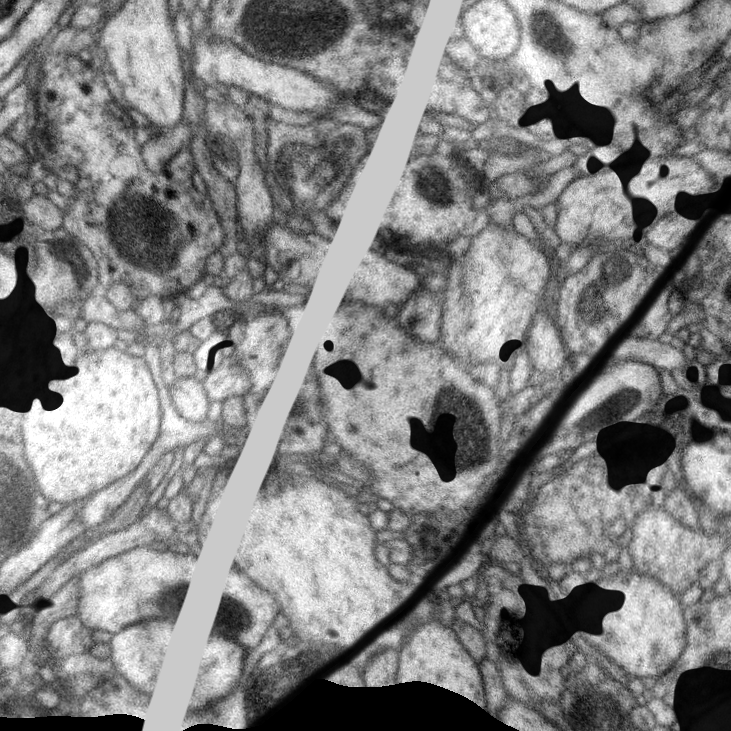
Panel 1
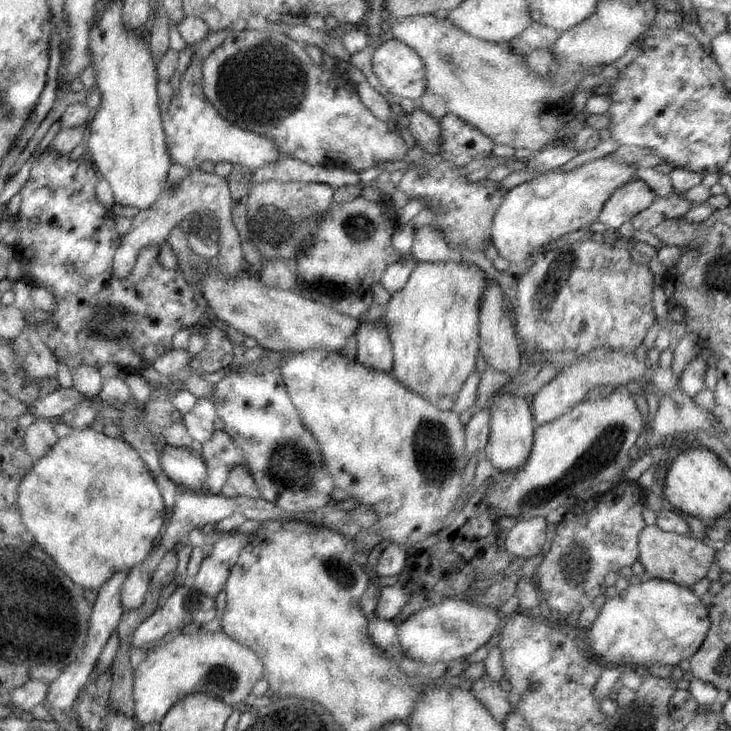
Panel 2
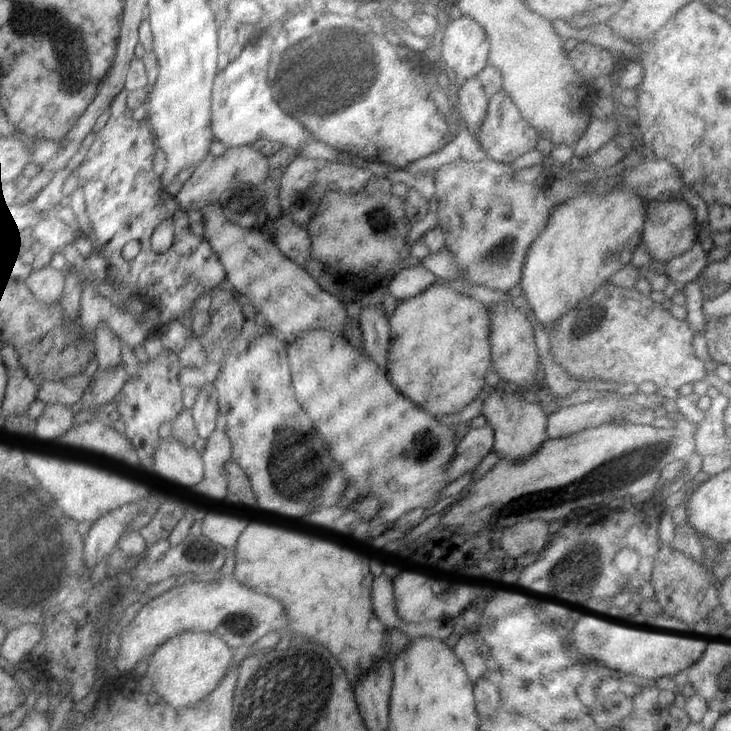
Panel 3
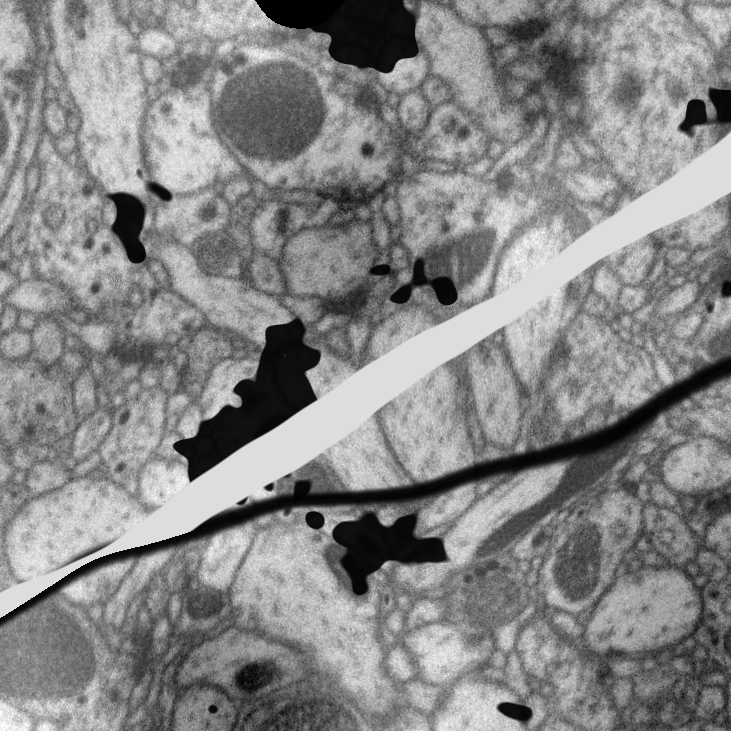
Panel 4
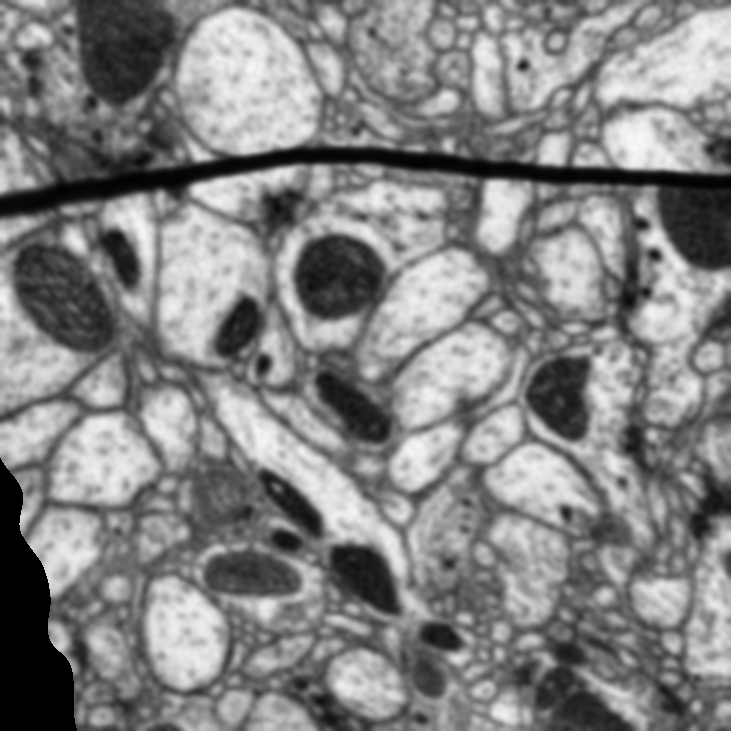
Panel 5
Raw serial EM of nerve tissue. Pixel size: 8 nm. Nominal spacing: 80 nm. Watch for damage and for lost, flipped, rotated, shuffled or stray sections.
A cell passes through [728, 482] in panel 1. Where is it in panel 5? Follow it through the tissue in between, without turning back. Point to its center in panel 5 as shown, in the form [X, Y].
[368, 685]

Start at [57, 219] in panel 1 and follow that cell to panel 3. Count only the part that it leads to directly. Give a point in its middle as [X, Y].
[47, 283]

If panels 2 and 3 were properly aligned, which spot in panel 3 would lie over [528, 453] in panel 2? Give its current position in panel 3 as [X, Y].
[539, 460]

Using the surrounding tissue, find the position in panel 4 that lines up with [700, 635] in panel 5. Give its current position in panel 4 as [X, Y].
[675, 228]

